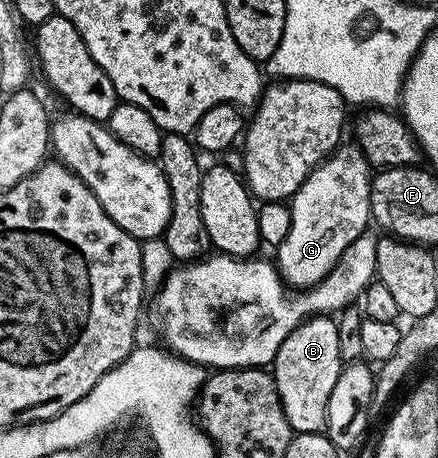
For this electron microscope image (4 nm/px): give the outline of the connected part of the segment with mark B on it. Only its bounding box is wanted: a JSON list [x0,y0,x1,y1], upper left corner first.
[271,315,343,432]

